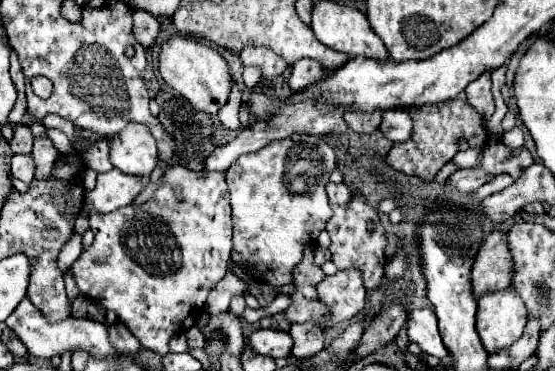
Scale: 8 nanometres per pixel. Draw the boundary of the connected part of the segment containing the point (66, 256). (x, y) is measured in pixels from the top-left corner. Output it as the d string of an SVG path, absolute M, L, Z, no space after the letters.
M74 235L74 237L62 247L62 251L60 251L60 255L58 255L58 269L60 269L62 273L66 273L68 267L72 267L72 263L80 257L80 253L82 253L82 237L80 237L80 235Z

